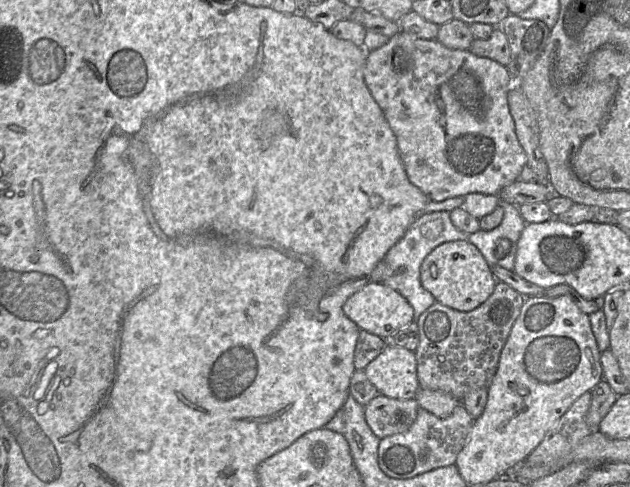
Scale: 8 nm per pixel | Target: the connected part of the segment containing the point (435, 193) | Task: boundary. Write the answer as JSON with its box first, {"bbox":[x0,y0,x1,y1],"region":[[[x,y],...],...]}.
{"bbox":[364,31,527,202],"region":[[[401,31],[380,48],[367,53],[364,80],[396,136],[399,154],[409,180],[430,200],[439,202],[448,198],[464,197],[470,193],[498,194],[504,187],[519,180],[523,168],[527,165],[527,156],[516,135],[508,105],[508,93],[513,78],[506,66],[486,57],[478,57],[469,50],[450,49],[437,39],[422,39]]]}

